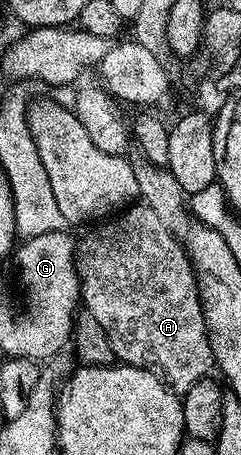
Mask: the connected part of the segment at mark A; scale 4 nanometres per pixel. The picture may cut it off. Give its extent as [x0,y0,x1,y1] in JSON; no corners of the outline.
[75,202,215,394]

